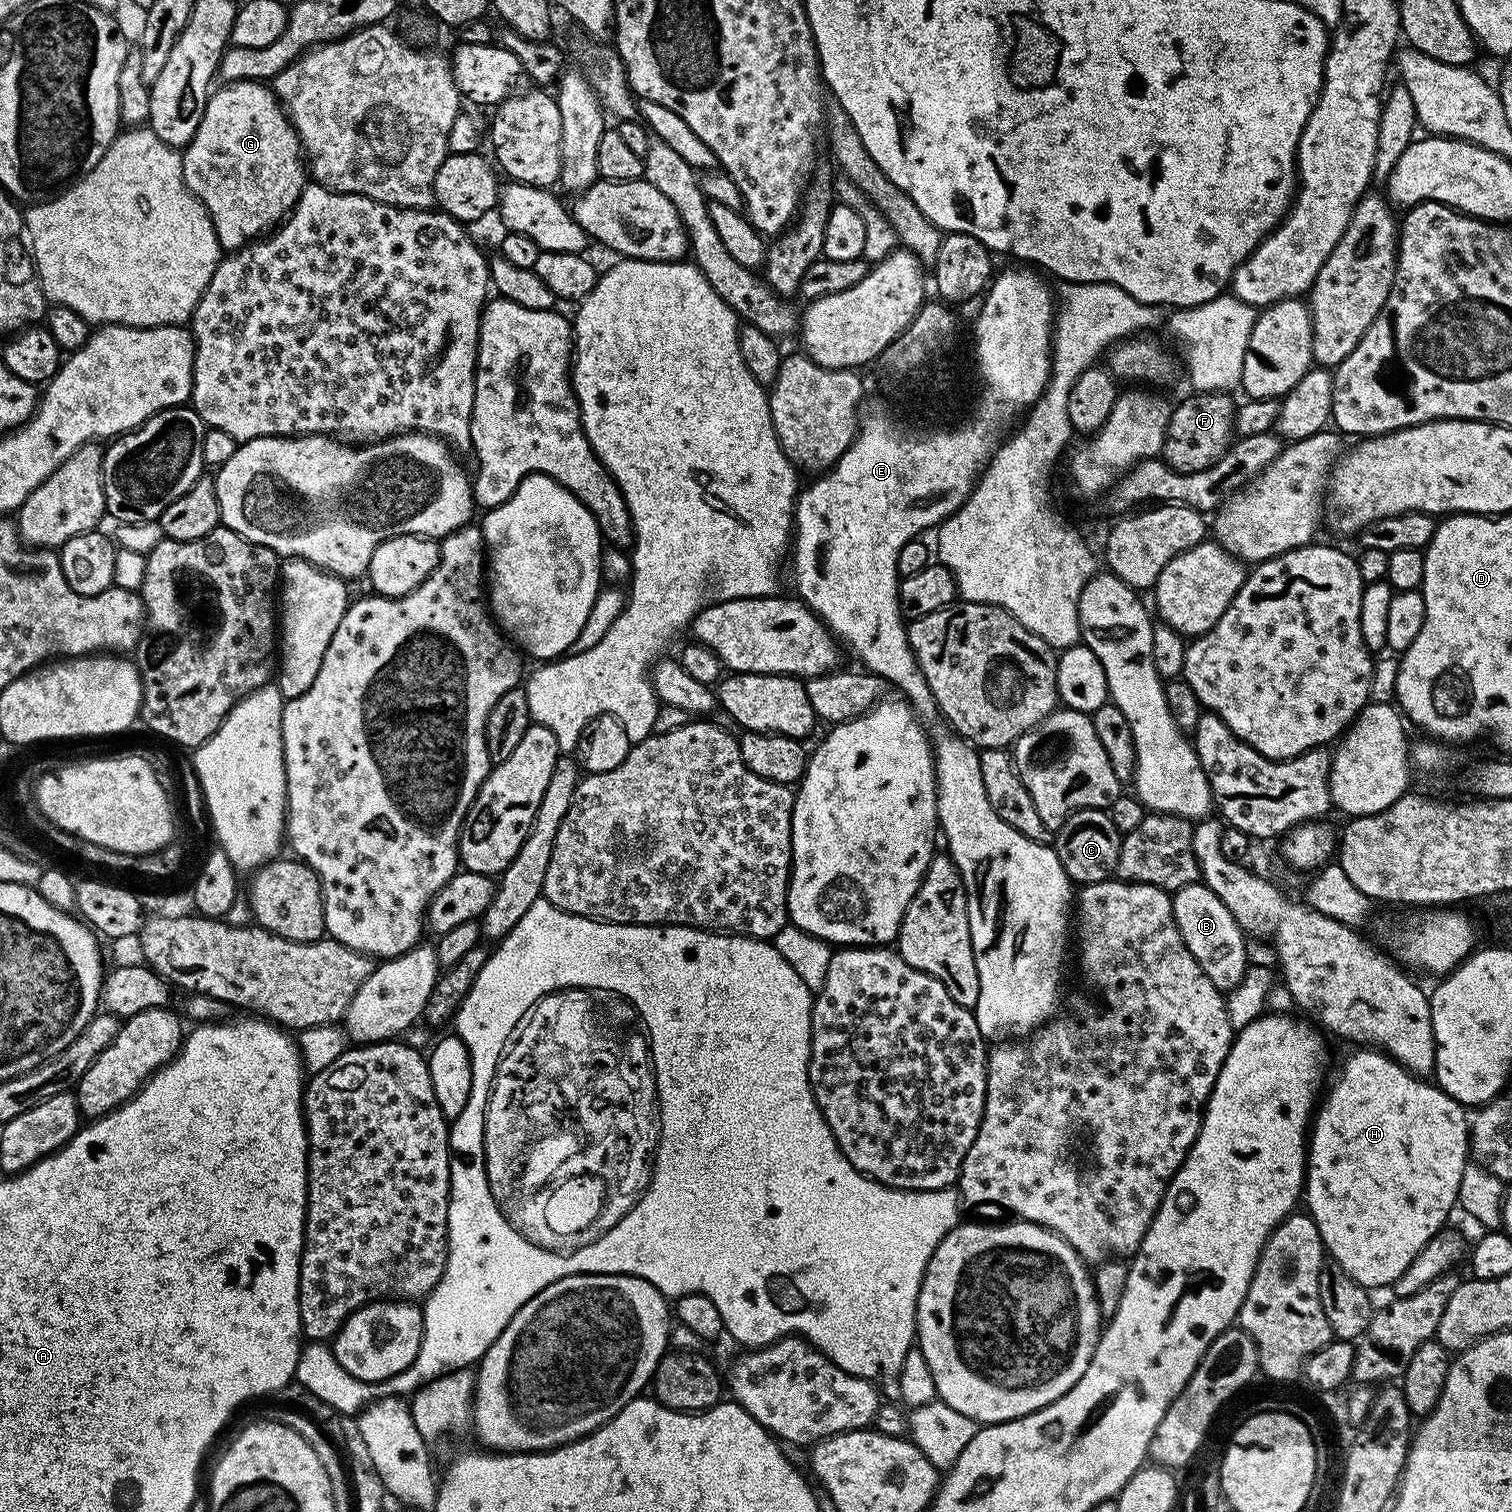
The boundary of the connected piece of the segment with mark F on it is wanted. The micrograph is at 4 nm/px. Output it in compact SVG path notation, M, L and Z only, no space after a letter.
M1222 392L1191 394L1171 409L1164 435L1162 459L1180 473L1206 470L1227 450L1234 439L1234 403Z

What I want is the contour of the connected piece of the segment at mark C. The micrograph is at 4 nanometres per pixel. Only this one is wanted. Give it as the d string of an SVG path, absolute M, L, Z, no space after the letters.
M1083 808L1081 812L1073 812L1066 818L1061 828L1055 829L1054 847L1058 862L1062 862L1062 870L1066 870L1069 880L1073 885L1083 886L1113 879L1119 862L1119 850L1121 846L1122 833L1115 828L1109 813L1103 808Z

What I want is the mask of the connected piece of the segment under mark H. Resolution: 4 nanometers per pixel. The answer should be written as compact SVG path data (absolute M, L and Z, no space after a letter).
M1356 1050L1356 1053L1341 1066L1340 1073L1337 1074L1332 1089L1330 1088L1331 1084L1315 1109L1314 1119L1310 1124L1310 1139L1306 1144L1306 1204L1308 1200L1309 1208L1307 1211L1318 1226L1327 1255L1331 1259L1339 1262L1339 1265L1364 1288L1369 1290L1382 1286L1386 1288L1409 1268L1410 1262L1414 1262L1414 1258L1424 1249L1426 1242L1430 1242L1430 1238L1434 1238L1437 1232L1447 1225L1444 1223L1447 1222L1448 1215L1451 1214L1452 1208L1454 1212L1457 1207L1458 1182L1462 1182L1462 1174L1470 1160L1470 1116L1469 1113L1464 1113L1467 1112L1465 1105L1447 1096L1435 1083L1412 1075L1399 1062L1379 1050Z

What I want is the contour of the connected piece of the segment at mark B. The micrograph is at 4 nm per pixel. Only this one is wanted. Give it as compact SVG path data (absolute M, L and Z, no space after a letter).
M1201 881L1182 887L1174 892L1172 897L1175 924L1190 954L1194 955L1194 960L1201 966L1206 978L1214 983L1216 989L1225 994L1231 992L1241 984L1250 966L1245 933L1222 900Z

